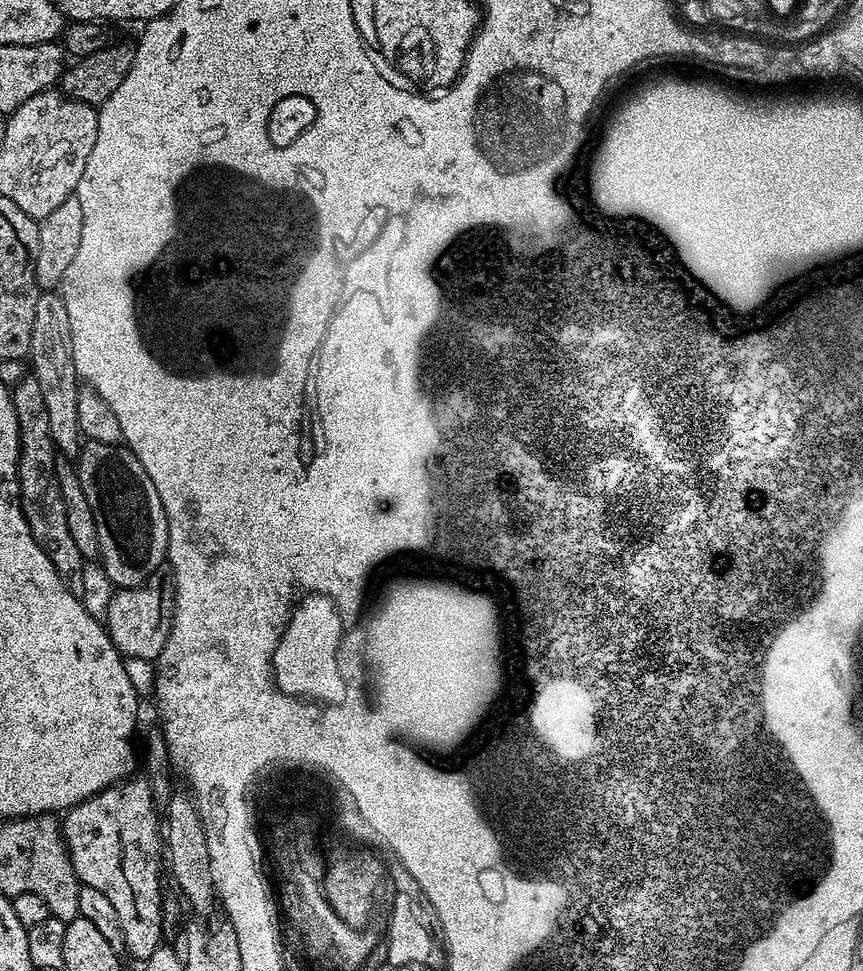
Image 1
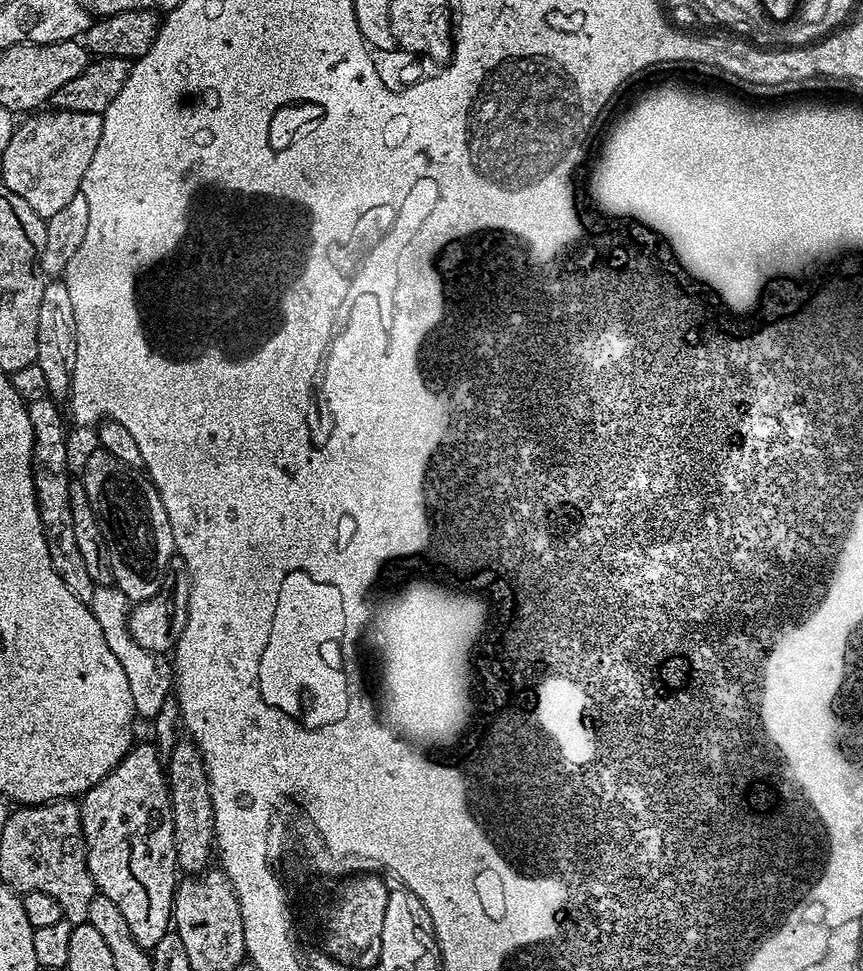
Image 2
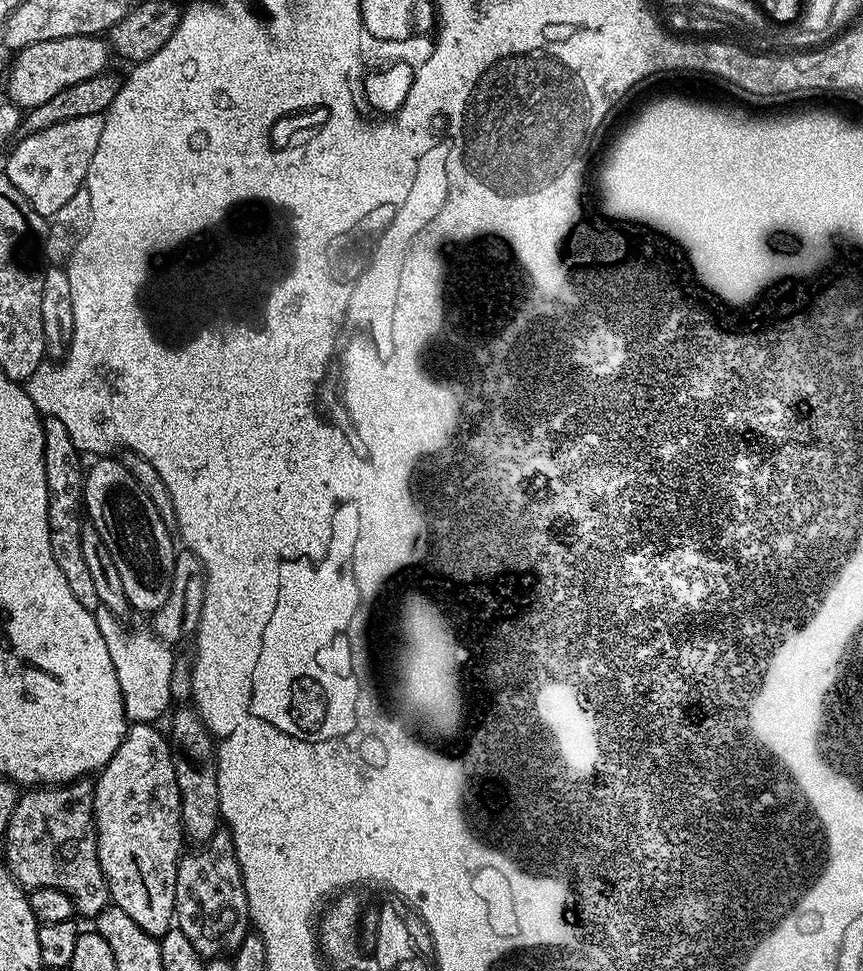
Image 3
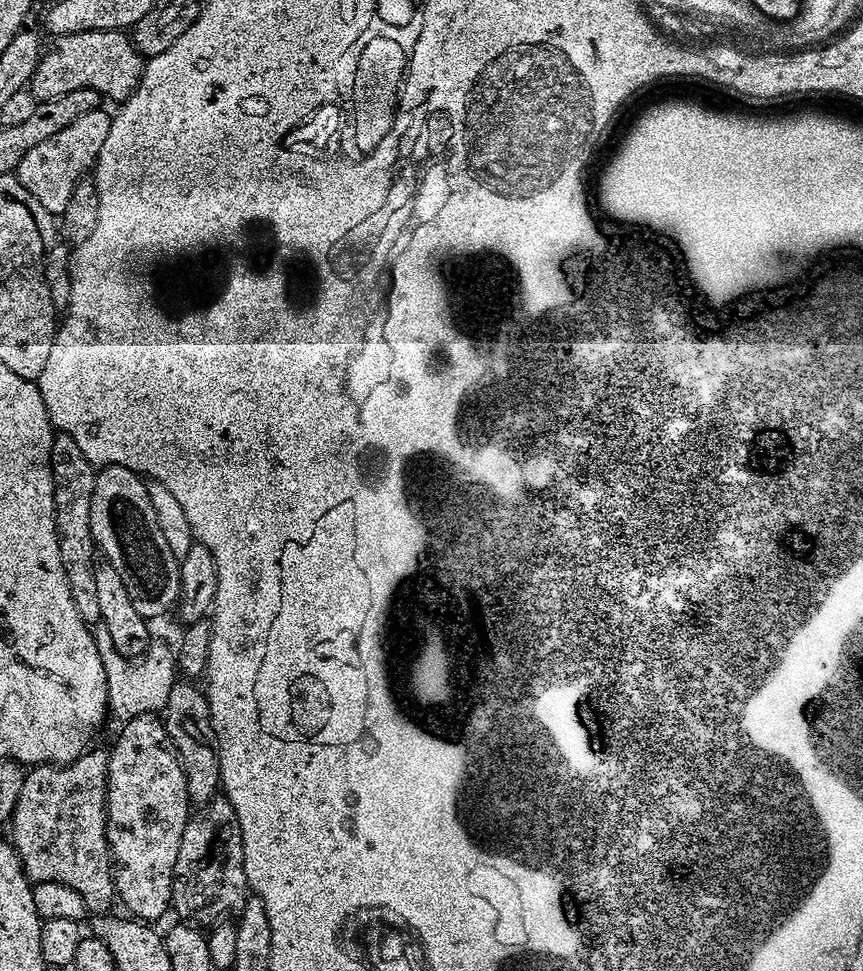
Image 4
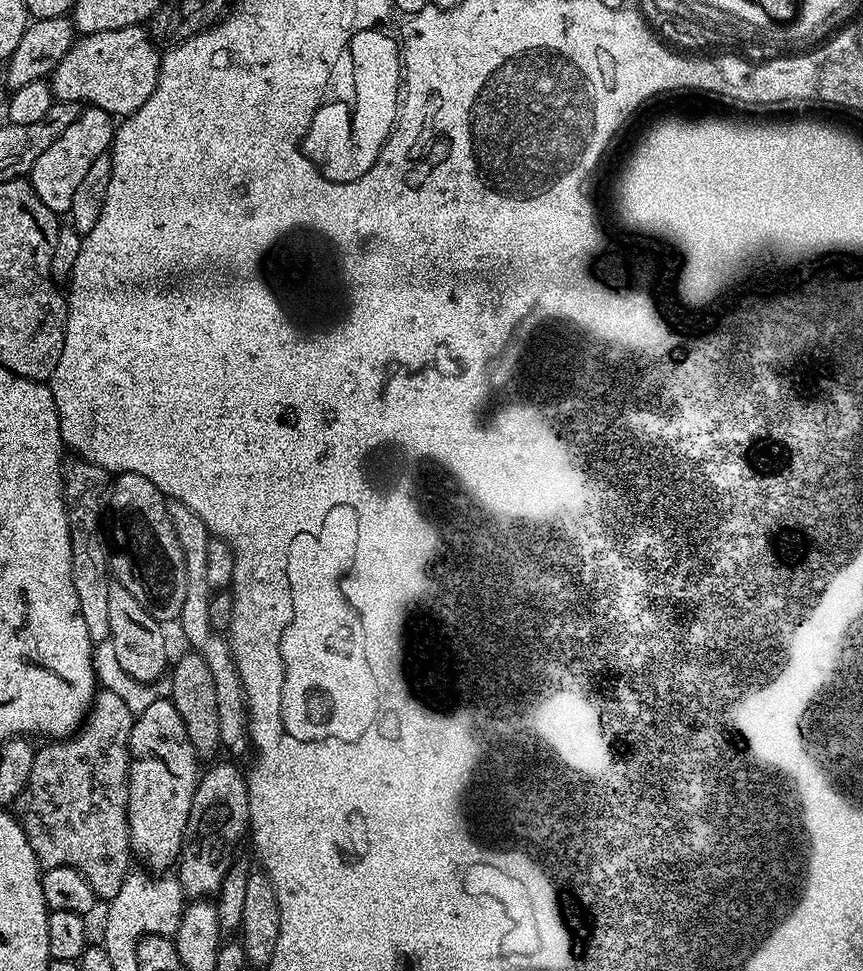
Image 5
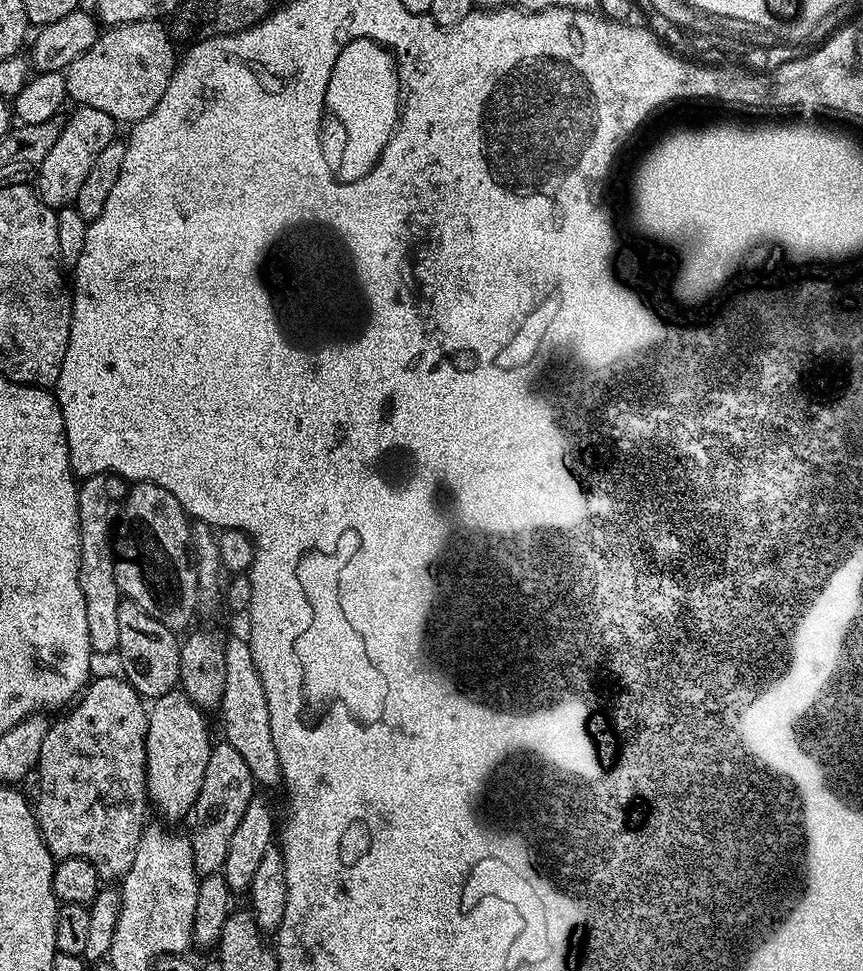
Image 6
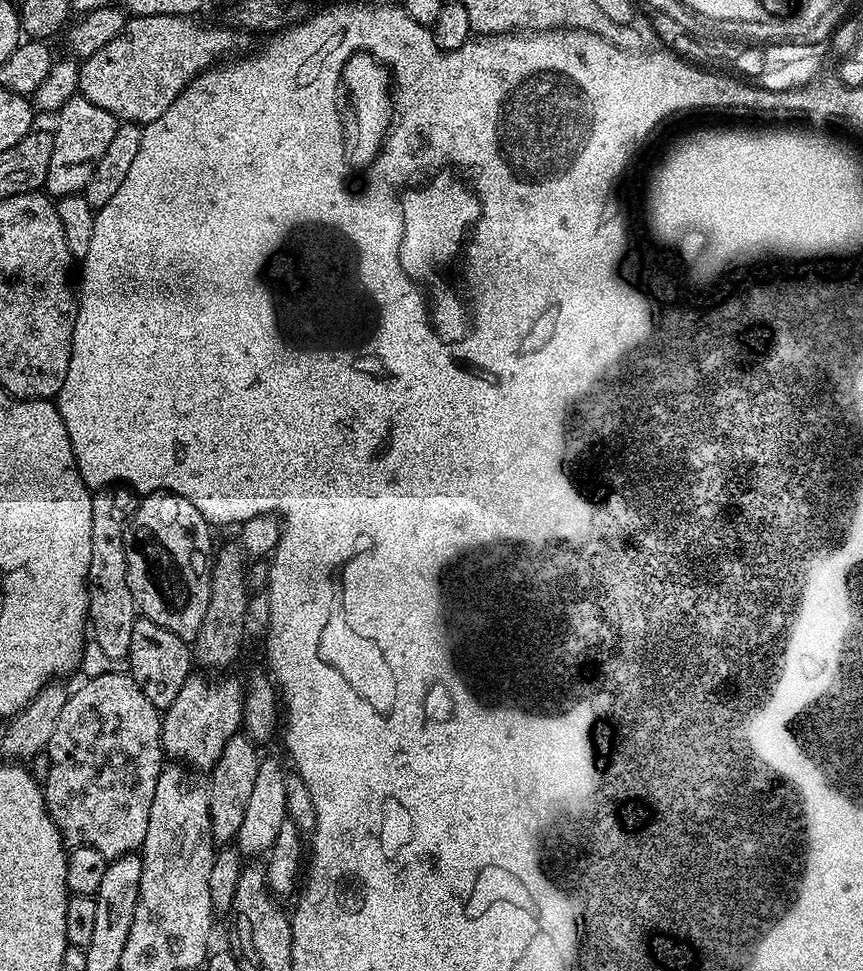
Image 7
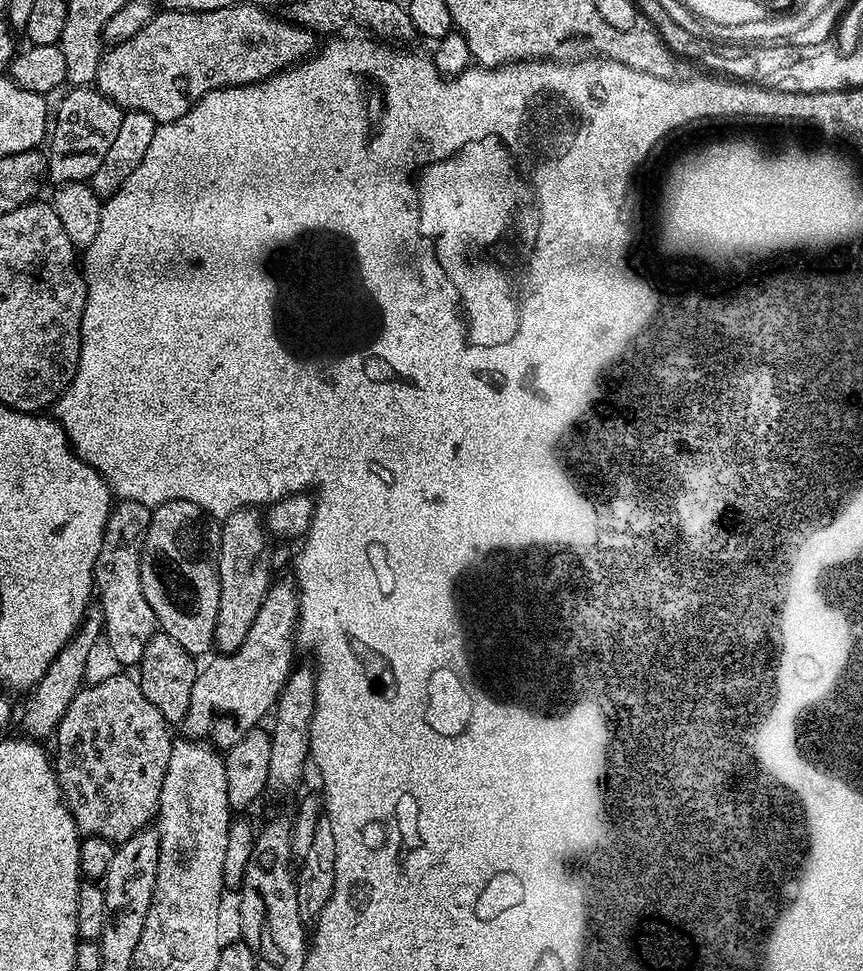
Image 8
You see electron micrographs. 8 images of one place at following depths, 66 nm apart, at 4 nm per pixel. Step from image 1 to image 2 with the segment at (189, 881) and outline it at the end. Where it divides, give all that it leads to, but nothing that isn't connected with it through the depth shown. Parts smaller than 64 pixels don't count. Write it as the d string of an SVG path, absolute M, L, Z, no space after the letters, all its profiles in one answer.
M177 739L174 750L166 756L168 793L174 822L174 850L176 867L184 874L199 874L214 860L216 831L214 830L214 808L210 802L210 786L204 759L200 749L191 739Z

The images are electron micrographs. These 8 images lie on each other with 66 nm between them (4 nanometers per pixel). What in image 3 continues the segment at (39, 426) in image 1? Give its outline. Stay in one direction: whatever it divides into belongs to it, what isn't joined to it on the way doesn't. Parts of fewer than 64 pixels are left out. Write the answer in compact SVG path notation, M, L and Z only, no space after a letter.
M53 416L44 420L44 462L46 464L46 486L48 487L48 521L50 522L50 550L54 550L54 562L58 562L74 598L82 602L84 608L97 609L100 606L93 579L82 554L82 501L84 499L84 472L78 449L66 434L66 426Z

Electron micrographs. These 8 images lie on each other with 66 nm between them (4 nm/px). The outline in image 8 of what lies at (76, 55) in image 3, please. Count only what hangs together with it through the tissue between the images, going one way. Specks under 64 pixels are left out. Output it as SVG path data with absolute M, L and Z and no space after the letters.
M248 2L205 12L160 10L150 22L146 22L146 26L142 26L142 30L138 30L138 34L134 34L134 38L111 45L101 55L94 84L102 95L110 98L121 110L150 114L157 125L174 124L210 90L232 88L236 84L257 84L267 76L307 61L317 47L316 40L317 37L308 29L291 24L283 15L276 13L275 16Z

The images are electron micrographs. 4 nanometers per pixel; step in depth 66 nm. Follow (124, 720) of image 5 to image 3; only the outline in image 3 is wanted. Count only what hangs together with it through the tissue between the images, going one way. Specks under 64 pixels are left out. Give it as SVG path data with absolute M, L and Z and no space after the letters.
M81 778L70 784L55 786L36 786L17 799L14 814L10 814L8 829L2 834L4 840L3 863L7 864L8 872L25 890L34 888L53 888L62 890L74 902L76 916L94 918L109 907L110 897L108 883L102 874L102 866L96 853L96 821L92 814L92 793L94 784L91 779Z

